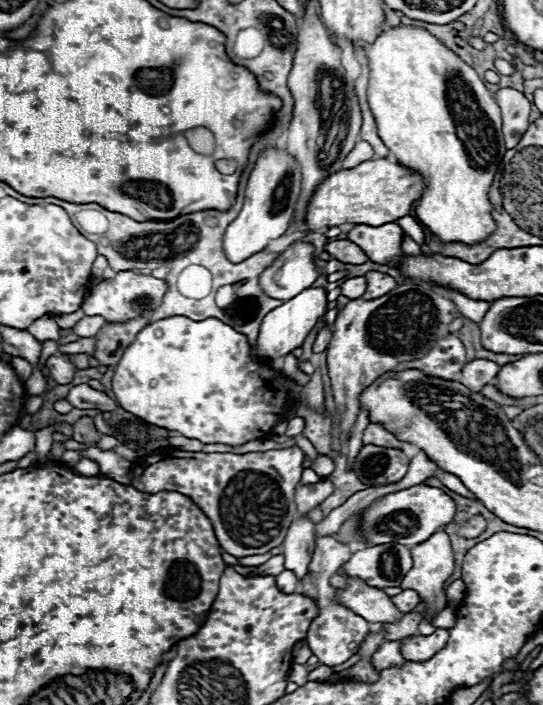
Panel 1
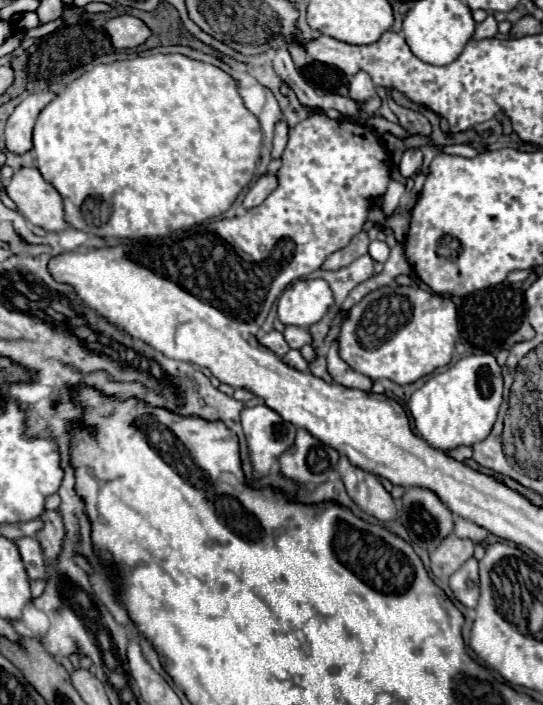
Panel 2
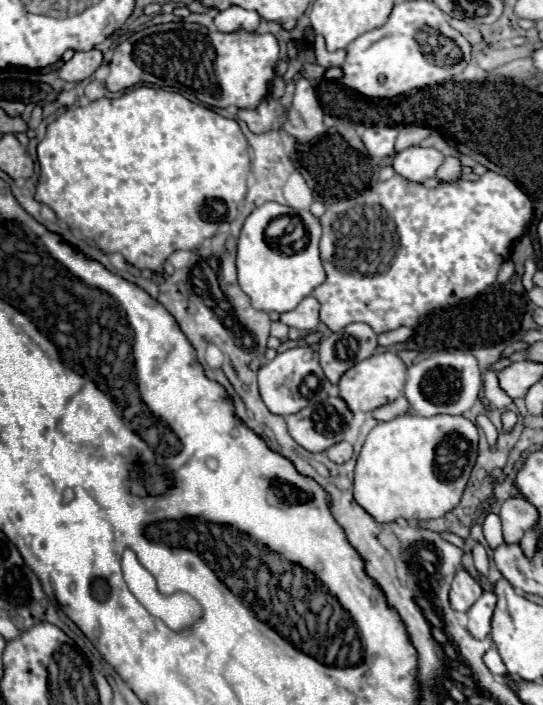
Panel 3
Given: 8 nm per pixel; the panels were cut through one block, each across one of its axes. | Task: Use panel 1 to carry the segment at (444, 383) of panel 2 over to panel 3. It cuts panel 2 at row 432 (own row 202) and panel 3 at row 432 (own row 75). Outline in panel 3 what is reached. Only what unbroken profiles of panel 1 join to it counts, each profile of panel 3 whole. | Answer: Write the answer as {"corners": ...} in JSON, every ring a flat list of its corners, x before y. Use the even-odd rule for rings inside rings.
{"corners":[[406,414,406,416,398,416,390,422,378,422,376,428,372,428,372,432,368,434,360,454,358,454,358,460,356,460,356,470,354,470,354,500,376,520,376,522,396,522,398,518,404,518,404,520,432,520,432,518,440,518,444,516,446,512,450,512,458,502,460,502,460,496,462,496,462,490,468,482,468,476,470,476,470,470,476,462,476,454,478,454,478,430,476,430,476,424,466,420,464,416,432,416,432,418,422,418,422,416,416,416,416,414]]}

